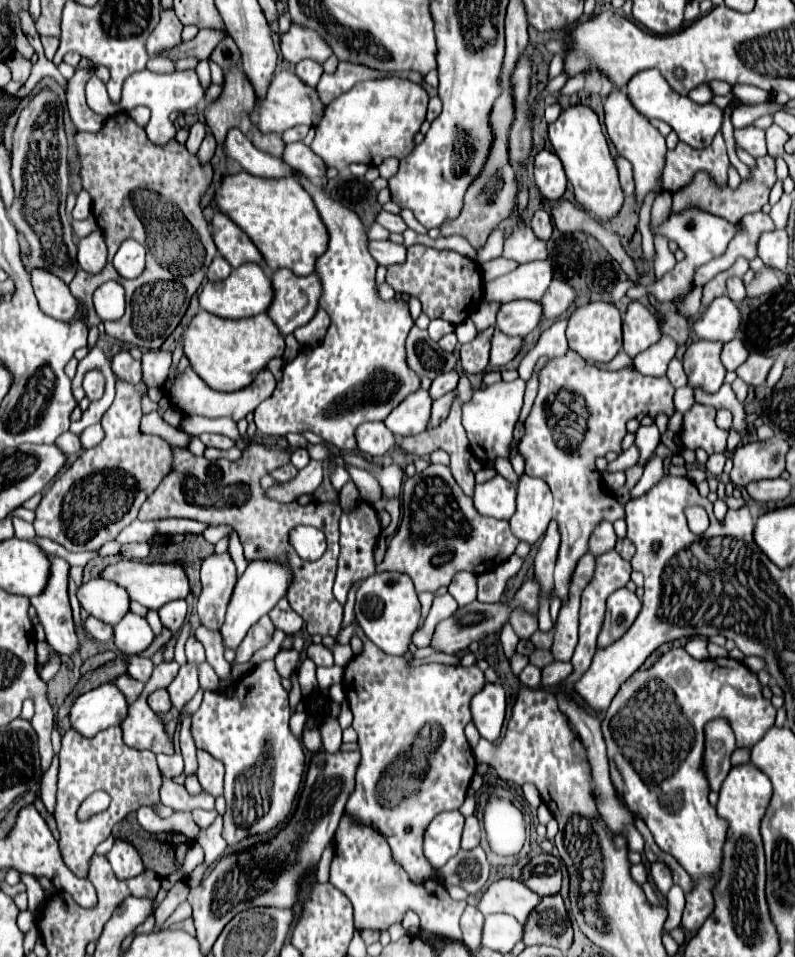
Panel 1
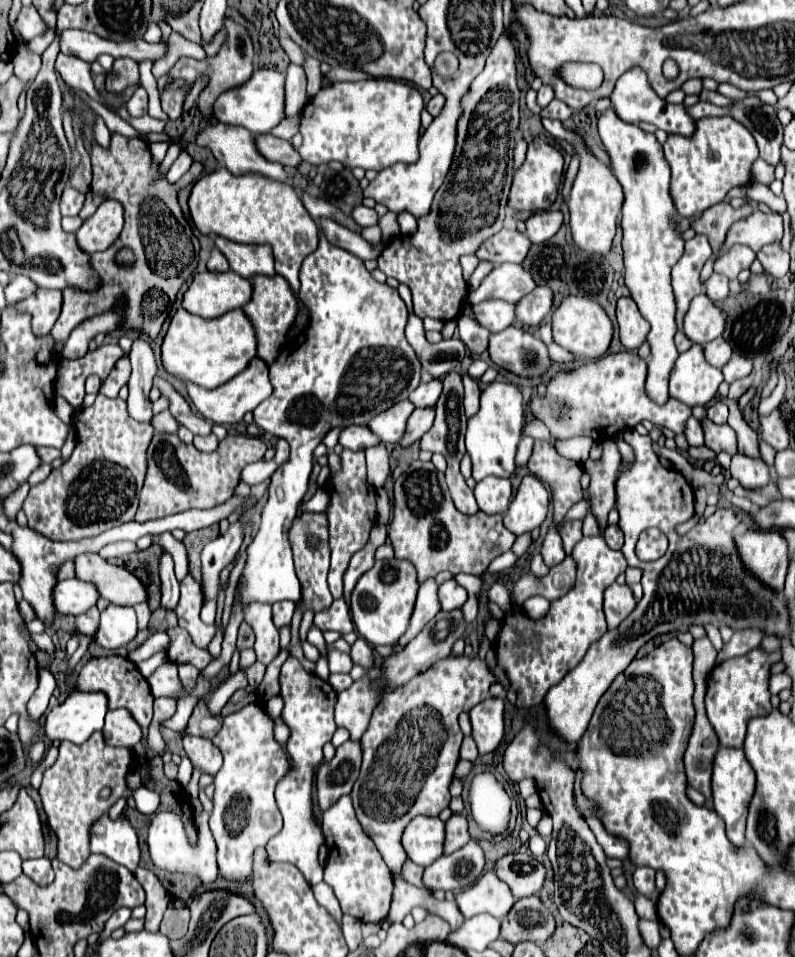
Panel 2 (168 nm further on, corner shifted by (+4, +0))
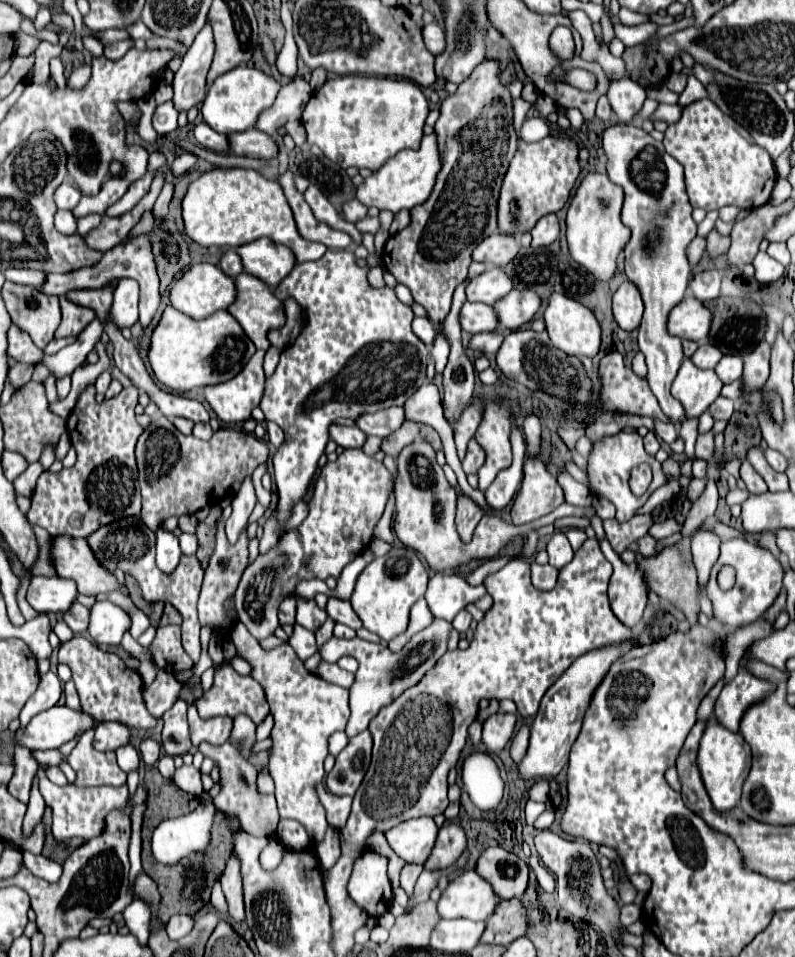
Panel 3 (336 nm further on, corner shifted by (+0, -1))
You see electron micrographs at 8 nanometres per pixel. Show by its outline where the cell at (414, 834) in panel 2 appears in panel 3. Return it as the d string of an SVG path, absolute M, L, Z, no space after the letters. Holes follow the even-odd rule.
M420 817L400 823L386 833L390 847L408 863L424 865L434 849L438 837L438 827L432 817Z

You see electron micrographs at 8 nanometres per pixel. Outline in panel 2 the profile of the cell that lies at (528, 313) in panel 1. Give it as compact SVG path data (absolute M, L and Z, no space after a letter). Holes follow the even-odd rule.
M502 300L474 304L472 316L480 326L488 328L492 334L502 332L504 328L512 326L512 322L514 322L514 304L506 304Z

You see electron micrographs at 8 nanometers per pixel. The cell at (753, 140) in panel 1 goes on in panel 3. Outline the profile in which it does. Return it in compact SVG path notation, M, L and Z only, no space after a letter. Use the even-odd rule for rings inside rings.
M710 99L694 101L684 107L682 119L668 125L664 133L664 147L684 167L686 191L692 207L704 211L724 205L756 209L770 201L776 171L768 151L758 147L750 133L732 117L724 115Z

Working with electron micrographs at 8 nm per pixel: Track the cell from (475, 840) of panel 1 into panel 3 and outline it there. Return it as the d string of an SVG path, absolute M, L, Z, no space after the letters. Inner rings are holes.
M446 821L440 827L436 847L432 849L432 855L430 855L430 859L426 861L424 867L426 869L448 867L462 855L464 849L466 849L466 833L464 833L462 825Z

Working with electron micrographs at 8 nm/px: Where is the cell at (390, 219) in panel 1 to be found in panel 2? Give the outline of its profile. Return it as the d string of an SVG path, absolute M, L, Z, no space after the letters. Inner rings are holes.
M358 204L358 206L352 210L352 220L354 220L358 226L374 226L374 224L378 224L378 214L376 214L376 210Z

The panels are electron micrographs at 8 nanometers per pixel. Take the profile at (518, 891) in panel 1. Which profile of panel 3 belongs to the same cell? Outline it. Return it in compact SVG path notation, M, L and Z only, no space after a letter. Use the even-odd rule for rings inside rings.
M468 869L442 891L438 913L442 919L464 917L472 921L486 921L490 913L494 913L498 899L500 897L494 893L492 885L486 883L474 869Z

